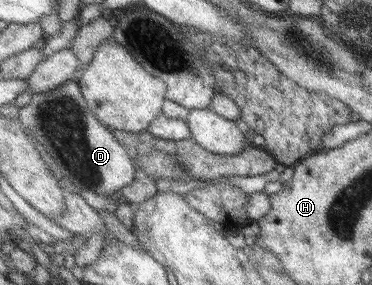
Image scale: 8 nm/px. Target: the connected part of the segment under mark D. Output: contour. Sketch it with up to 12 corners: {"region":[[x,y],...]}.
{"region":[[72,79],[33,92],[17,120],[78,189],[136,179],[123,142]]}

